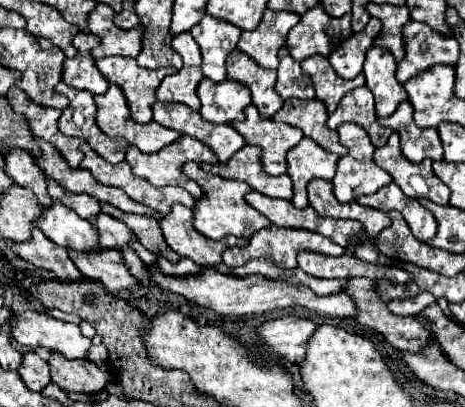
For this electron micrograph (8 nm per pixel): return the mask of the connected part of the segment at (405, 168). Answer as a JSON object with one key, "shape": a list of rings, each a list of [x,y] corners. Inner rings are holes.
{"shape":[[[393,132],[385,146],[375,150],[375,164],[393,176],[393,182],[405,192],[409,198],[429,198],[437,204],[449,204],[449,188],[439,184],[439,178],[433,174],[431,160],[423,160],[421,164],[409,162],[401,154],[399,134]]]}

